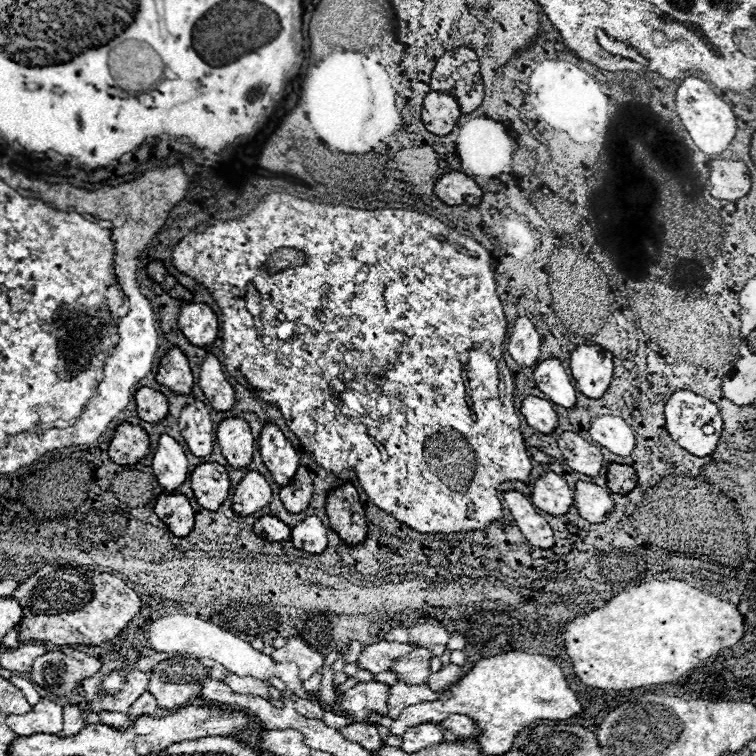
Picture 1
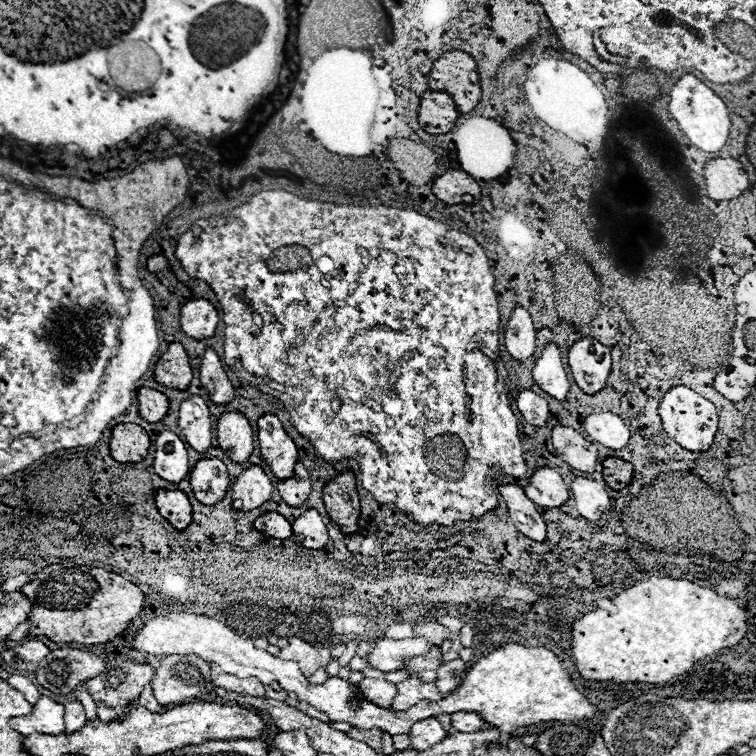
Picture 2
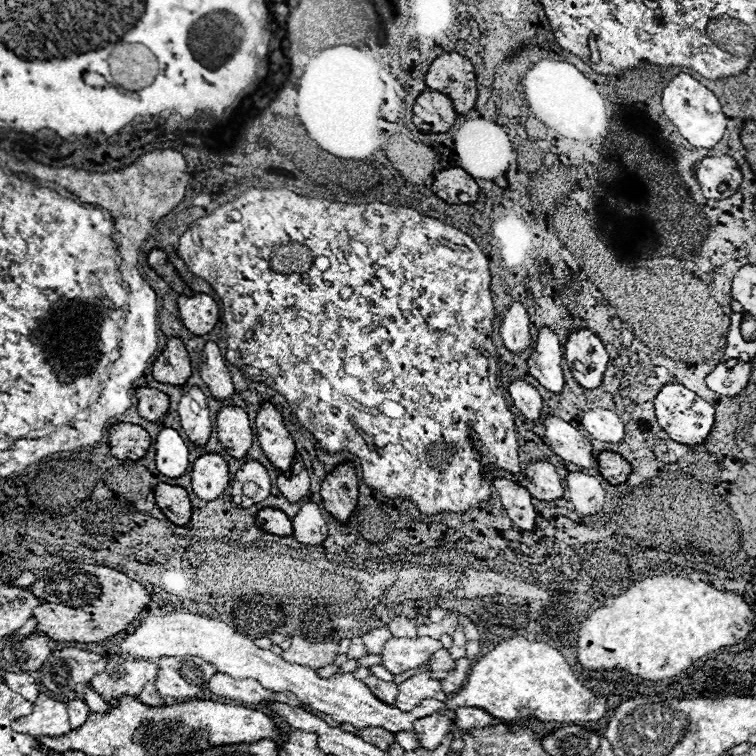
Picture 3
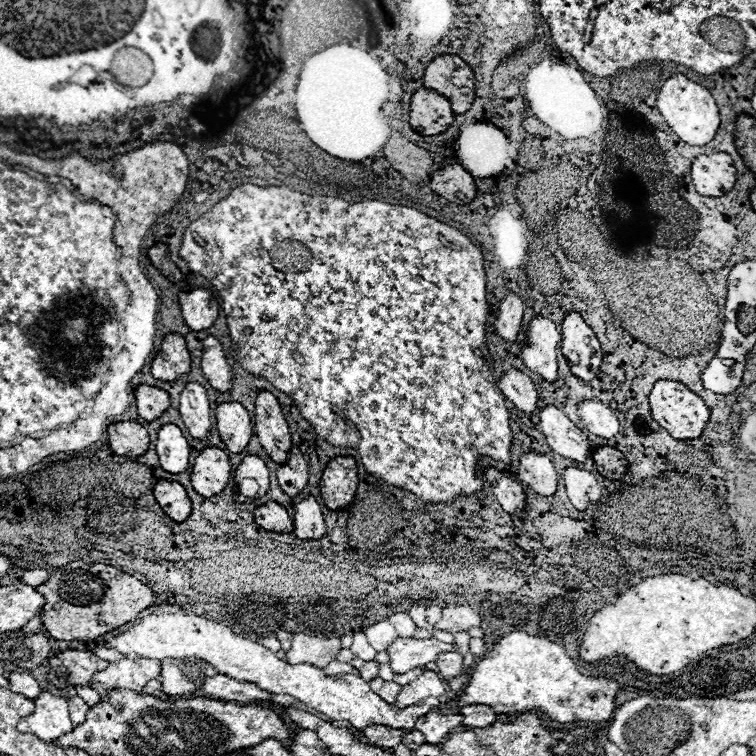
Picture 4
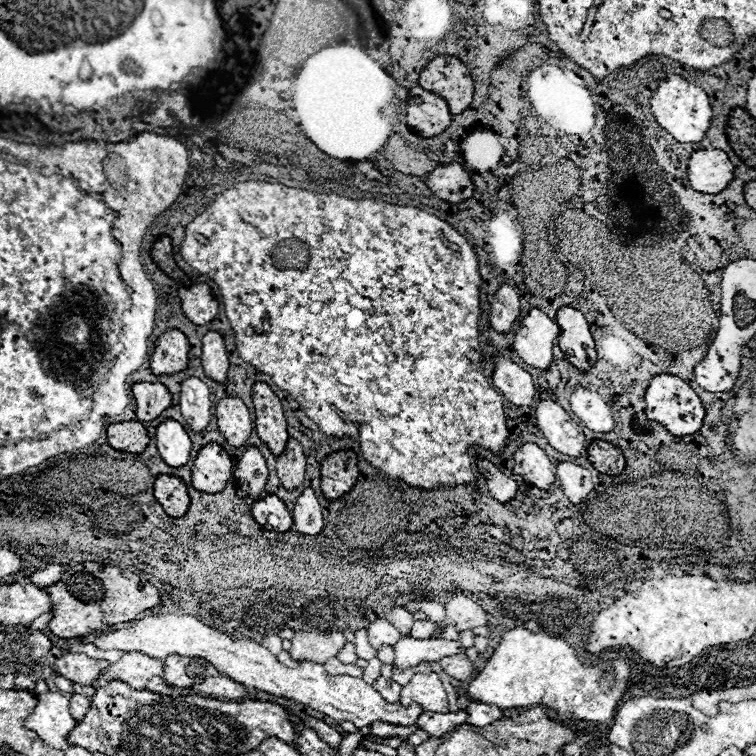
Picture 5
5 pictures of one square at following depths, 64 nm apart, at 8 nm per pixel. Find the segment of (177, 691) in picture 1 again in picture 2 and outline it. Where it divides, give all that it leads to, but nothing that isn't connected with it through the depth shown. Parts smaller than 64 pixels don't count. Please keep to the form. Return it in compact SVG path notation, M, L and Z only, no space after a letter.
M164 656L150 686L162 706L188 702L208 690L210 666L198 656Z

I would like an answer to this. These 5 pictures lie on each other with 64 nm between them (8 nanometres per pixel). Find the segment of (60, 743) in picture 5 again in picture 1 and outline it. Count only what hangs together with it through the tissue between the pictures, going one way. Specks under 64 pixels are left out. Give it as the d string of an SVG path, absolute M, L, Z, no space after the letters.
M40 698L40 702L32 706L28 714L10 714L6 722L18 736L58 734L62 730L62 706Z

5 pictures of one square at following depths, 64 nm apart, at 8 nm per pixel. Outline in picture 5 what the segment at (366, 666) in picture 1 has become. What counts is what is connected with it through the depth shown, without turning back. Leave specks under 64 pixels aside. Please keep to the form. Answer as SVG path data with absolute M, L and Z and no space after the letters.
M400 638L394 646L394 666L400 670L418 666L422 662L438 662L438 658L464 654L464 646L458 640L440 640L440 638Z

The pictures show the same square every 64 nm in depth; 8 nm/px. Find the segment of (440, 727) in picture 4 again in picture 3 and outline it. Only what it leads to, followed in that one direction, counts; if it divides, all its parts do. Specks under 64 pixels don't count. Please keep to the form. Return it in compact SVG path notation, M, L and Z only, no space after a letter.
M440 714L420 718L420 722L416 722L414 726L414 734L418 736L420 748L426 748L426 750L434 750L442 742L442 738L452 730L454 730L454 722Z

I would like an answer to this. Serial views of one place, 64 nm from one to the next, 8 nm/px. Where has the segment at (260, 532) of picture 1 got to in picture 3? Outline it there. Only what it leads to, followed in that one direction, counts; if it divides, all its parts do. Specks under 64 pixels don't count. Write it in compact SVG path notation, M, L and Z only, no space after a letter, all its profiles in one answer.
M264 508L256 514L256 526L266 534L292 536L292 520L276 508Z

